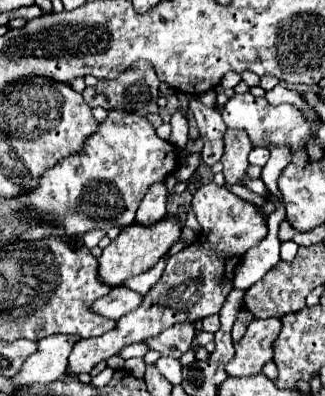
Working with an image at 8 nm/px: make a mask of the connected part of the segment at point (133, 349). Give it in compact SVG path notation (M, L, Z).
M138 343L138 345L130 345L126 349L120 351L120 357L130 359L130 357L144 357L148 353L148 345L146 343Z

